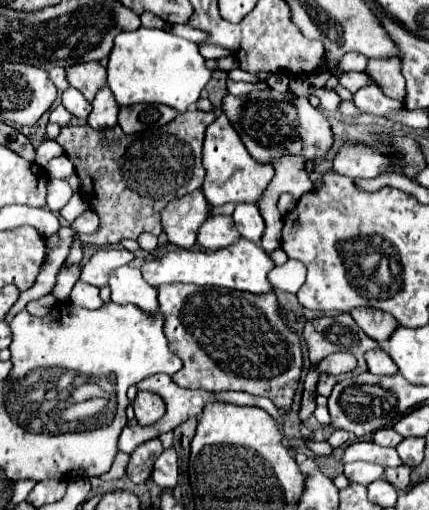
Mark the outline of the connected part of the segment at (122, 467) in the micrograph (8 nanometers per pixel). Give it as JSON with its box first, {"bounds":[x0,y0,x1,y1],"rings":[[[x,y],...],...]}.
{"bounds":[102,452,130,480],"rings":[[[118,452],[118,454],[114,458],[114,462],[112,467],[108,471],[108,473],[102,476],[102,480],[112,480],[112,478],[122,478],[122,476],[126,473],[126,468],[130,459],[130,455]]]}

